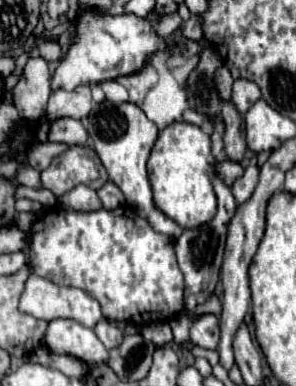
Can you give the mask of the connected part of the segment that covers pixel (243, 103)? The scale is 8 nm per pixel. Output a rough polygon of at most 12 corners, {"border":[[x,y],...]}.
{"border":[[234,80],[232,104],[246,114],[256,100],[260,88],[256,82]]}

